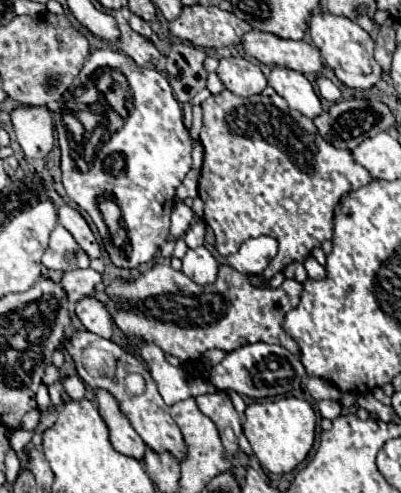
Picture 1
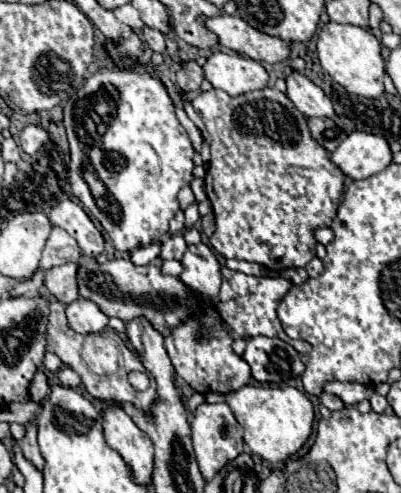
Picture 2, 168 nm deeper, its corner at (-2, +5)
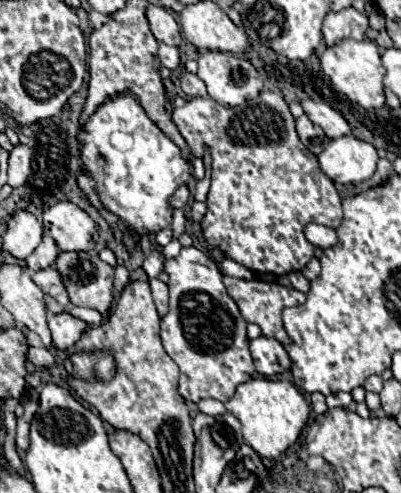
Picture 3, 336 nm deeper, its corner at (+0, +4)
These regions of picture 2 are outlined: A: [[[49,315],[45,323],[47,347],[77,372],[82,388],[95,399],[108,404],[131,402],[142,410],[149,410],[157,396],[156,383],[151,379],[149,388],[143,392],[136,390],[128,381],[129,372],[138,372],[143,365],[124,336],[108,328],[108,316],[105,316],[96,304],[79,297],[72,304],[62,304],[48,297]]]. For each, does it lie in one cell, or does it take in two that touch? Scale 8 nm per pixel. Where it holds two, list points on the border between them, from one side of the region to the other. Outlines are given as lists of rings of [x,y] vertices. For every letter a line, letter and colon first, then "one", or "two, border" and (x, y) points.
A: two, border (66, 305), (64, 315), (67, 325), (74, 331), (85, 334), (107, 328)

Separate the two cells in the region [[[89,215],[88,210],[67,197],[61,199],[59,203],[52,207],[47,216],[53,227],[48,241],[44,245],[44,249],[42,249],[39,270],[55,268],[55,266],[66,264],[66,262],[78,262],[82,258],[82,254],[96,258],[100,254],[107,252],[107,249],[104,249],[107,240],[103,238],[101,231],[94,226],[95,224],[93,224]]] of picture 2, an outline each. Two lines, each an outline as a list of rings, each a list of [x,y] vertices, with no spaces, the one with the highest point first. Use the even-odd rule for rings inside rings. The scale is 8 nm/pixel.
[[[70,198],[61,199],[49,212],[48,219],[53,227],[62,228],[68,235],[76,240],[82,254],[96,258],[100,254],[106,253],[104,244],[107,240],[103,238],[100,230],[91,218],[88,210],[79,206]]]
[[[52,227],[48,241],[42,249],[39,270],[55,268],[66,262],[78,262],[82,252],[72,236],[62,228]]]

